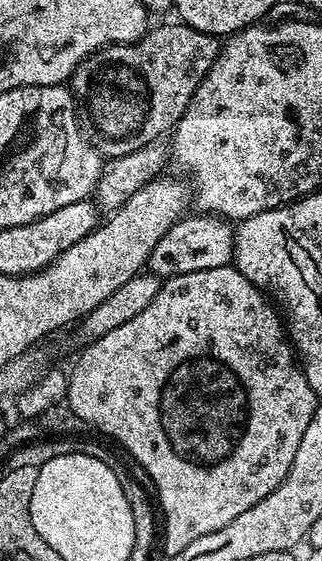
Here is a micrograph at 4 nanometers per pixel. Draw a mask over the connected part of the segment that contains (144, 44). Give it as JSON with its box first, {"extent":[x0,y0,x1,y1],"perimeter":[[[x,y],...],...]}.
{"extent":[68,20,219,159],"perimeter":[[[174,20],[171,26],[147,29],[138,42],[105,46],[89,54],[74,69],[68,86],[75,99],[90,112],[98,130],[99,151],[107,159],[128,156],[128,152],[136,152],[136,148],[169,135],[188,108],[200,80],[208,76],[208,68],[212,68],[219,49],[215,35]]]}

